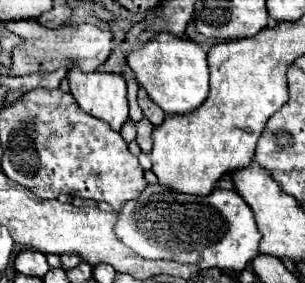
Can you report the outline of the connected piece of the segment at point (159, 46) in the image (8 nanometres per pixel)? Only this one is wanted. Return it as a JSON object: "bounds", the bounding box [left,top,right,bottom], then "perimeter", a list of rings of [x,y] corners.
{"bounds":[128,34,208,116],"perimeter":[[[158,34],[146,46],[130,52],[128,66],[136,74],[140,86],[146,88],[148,96],[154,104],[158,104],[166,114],[184,116],[186,112],[194,112],[208,98],[208,66],[206,66],[206,50],[192,40],[176,38],[172,34]]]}

